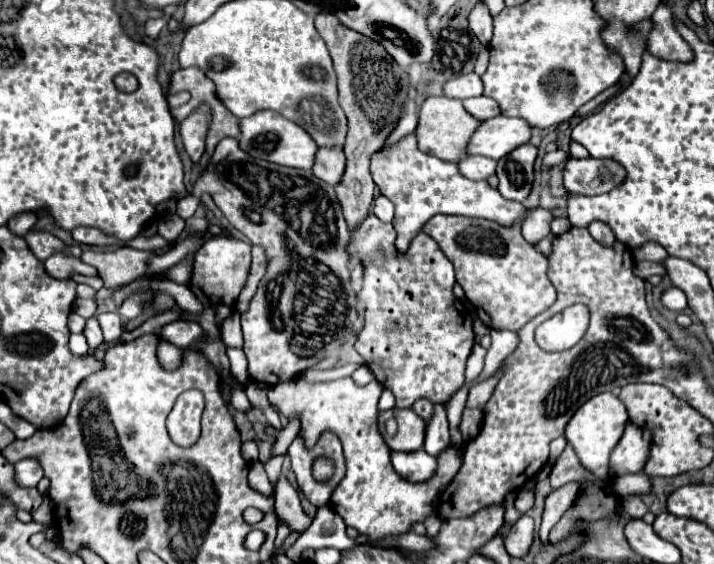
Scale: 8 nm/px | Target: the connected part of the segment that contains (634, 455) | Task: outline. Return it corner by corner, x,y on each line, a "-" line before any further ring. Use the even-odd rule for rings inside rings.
628,424
620,442
610,454
610,476
642,472
648,460
648,442
642,440
642,430
636,424

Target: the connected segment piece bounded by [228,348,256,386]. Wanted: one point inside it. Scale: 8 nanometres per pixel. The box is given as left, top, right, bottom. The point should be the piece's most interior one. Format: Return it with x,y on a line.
238,362

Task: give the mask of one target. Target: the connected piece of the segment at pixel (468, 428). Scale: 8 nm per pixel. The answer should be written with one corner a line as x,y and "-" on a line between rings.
466,408
462,414
462,424
460,424
460,432
464,440
472,440
480,432
480,424
482,424
482,410

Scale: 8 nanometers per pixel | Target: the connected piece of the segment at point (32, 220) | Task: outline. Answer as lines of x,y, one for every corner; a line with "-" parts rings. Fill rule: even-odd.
18,214
8,222
8,226
20,236
24,236
34,224
36,224
36,214

